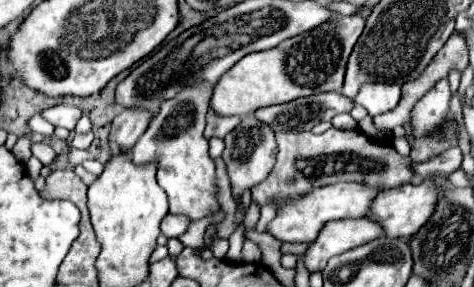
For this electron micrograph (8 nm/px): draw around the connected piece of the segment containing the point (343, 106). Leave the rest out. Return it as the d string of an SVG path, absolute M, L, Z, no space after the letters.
M323 92L287 104L275 104L271 108L259 108L257 120L269 124L275 132L301 132L311 130L321 120L331 120L335 114L349 112L353 100L339 92Z

